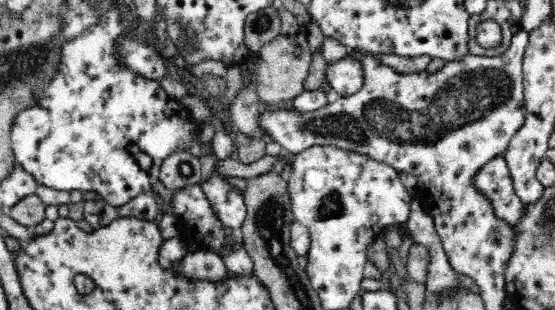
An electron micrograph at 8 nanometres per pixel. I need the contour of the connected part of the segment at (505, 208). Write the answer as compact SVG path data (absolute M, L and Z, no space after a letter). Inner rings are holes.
M503 157L491 160L473 178L475 187L493 204L495 215L510 225L521 220L524 203L516 196L511 173Z

